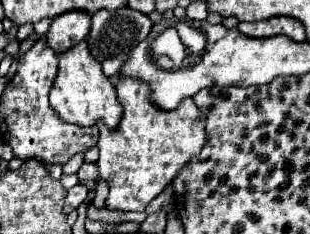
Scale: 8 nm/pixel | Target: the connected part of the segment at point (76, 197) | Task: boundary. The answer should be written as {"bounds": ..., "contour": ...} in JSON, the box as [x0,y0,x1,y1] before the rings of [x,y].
{"bounds":[65,183,89,213],"contour":[[[81,183],[75,185],[73,189],[69,189],[67,197],[65,197],[65,213],[71,213],[73,209],[77,209],[87,199],[87,193],[89,193],[89,189]]]}

